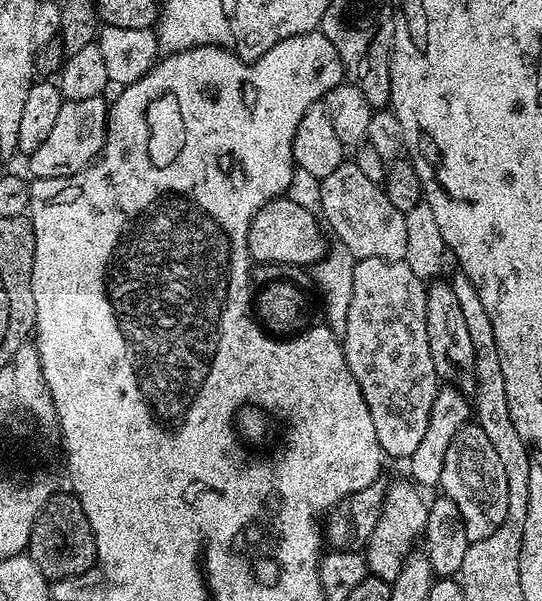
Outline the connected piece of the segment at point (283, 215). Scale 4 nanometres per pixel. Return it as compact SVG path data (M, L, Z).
M277 198L252 216L248 227L248 255L256 264L286 264L289 268L311 266L329 251L329 237L326 232L324 237L323 231L325 229L313 209L298 206L298 202L287 198Z

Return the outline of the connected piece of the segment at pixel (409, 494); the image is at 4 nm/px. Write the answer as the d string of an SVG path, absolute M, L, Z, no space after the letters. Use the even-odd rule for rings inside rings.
M392 480L387 485L377 525L363 549L369 573L389 582L398 578L398 570L402 570L402 566L409 559L408 551L411 550L412 543L421 539L428 517L428 504L420 497L421 489L415 483L404 480Z

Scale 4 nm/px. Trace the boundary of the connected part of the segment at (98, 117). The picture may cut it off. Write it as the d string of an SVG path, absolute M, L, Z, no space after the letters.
M103 95L94 98L82 98L81 100L65 100L58 118L54 122L54 130L50 130L50 138L34 150L34 154L27 157L26 163L33 173L33 177L49 180L50 178L62 178L78 174L83 168L87 168L93 160L97 159L100 151L104 148L104 140L108 137L108 114L110 111L109 101Z

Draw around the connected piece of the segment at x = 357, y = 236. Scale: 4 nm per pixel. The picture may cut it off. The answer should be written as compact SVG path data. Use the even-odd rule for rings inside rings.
M345 162L320 180L319 215L330 229L331 235L337 236L339 247L356 260L382 258L383 260L403 260L406 254L405 213L393 206L386 198L380 184L370 182L354 162Z

